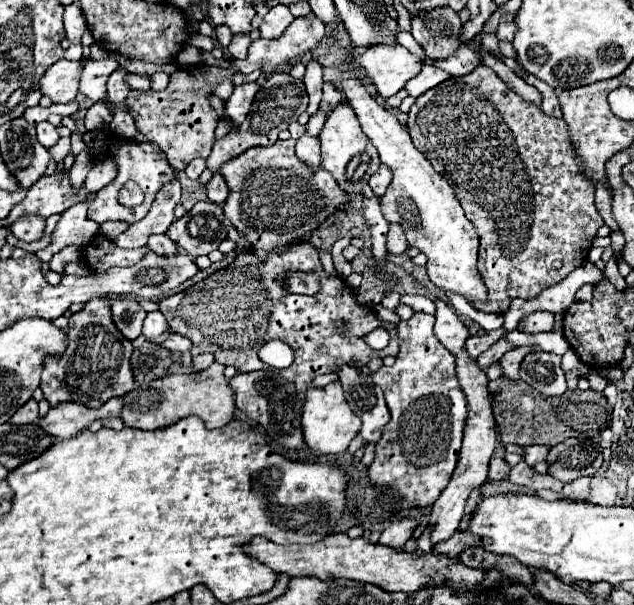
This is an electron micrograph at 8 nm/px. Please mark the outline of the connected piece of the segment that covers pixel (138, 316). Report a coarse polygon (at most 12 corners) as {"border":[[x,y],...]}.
{"border":[[117,299],[111,313],[117,329],[133,341],[145,311],[133,299]]}

